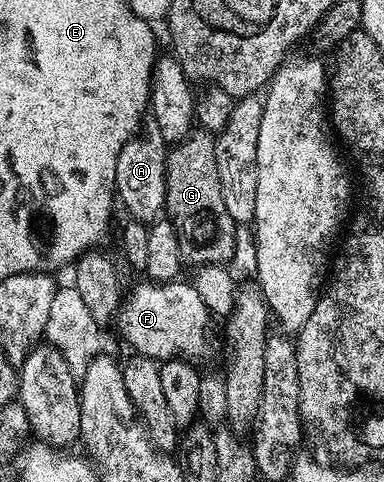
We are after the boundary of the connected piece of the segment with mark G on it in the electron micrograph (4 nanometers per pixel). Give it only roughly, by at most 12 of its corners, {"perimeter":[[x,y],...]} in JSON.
{"perimeter":[[216,137],[166,154],[165,216],[187,262],[230,263]]}

